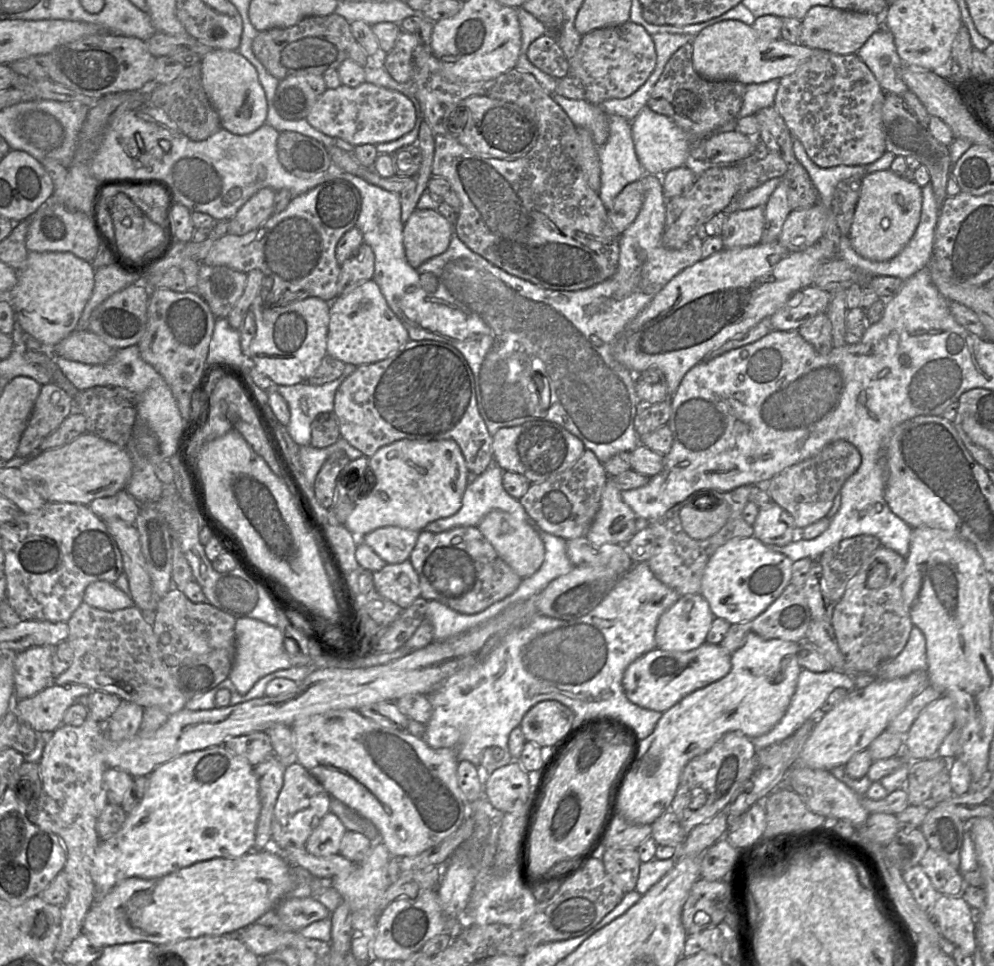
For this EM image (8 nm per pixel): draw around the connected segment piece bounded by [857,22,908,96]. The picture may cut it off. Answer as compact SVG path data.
M884 22L857 51L857 55L886 93L902 96L908 90L902 79L902 61L893 35Z

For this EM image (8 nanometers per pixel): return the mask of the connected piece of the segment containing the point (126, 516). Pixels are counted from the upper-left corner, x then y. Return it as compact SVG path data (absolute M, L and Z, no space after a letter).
M124 489L113 496L95 499L88 507L103 521L117 518L128 524L134 524L140 504Z

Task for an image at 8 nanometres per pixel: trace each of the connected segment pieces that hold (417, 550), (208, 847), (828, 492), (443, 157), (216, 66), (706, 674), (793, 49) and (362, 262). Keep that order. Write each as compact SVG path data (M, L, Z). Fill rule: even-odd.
M460 526L440 533L421 530L409 561L419 577L421 597L438 601L463 614L485 610L513 594L522 582L477 526Z
M225 745L213 746L183 754L154 769L148 776L148 786L142 801L129 813L121 829L109 840L99 842L93 859L90 874L94 883L95 902L108 894L119 882L130 877L142 879L160 878L186 868L200 861L214 858L240 858L254 850L256 826L261 811L259 785L255 769L246 760L229 751Z
M846 440L826 445L818 454L799 462L774 476L765 484L773 502L785 509L793 518L797 529L803 529L827 516L834 498L846 480L861 465L859 450Z
M431 55L423 66L414 66L412 59L411 84L435 141L432 176L445 178L451 190L457 194L461 206L454 234L471 251L511 275L551 290L587 289L615 274L621 234L613 226L598 192L589 186L579 165L578 128L533 75L514 68L488 81L455 83L446 78L440 61ZM470 96L511 102L528 110L535 116L538 126L538 139L534 147L521 158L505 160L477 154L459 143L448 129L448 120L457 105Z
M212 49L201 58L201 71L203 88L222 128L247 135L266 123L267 101L257 71L237 50Z
M707 642L688 652L655 648L628 666L622 680L624 692L632 703L664 713L688 694L724 678L731 670L731 654Z
M724 20L724 21L718 22L716 24L713 24L709 27L706 27L693 38L691 43L692 43L692 48L693 48L693 50L692 50L693 67L700 76L702 76L703 78L705 78L707 80L715 80L715 81L733 80L733 81L743 83L744 85L759 84L759 83L770 81L772 79L781 79L781 78L795 72L803 63L805 63L811 57L816 56L821 52L829 52L829 51L825 51L825 50L809 48L809 47L803 46L799 43L791 44L782 39L778 39L778 40L774 40L774 41L764 39L764 38L760 37L751 26L749 26L743 22L740 22L738 20Z
M362 243L355 254L340 266L338 296L346 295L360 283L372 279L374 261L375 257L371 247Z

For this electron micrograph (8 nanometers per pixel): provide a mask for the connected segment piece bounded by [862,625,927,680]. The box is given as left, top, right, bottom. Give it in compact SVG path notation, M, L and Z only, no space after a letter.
M913 625L904 649L896 658L884 662L874 672L862 674L871 674L878 680L894 680L919 670L927 670L926 639L923 632Z

